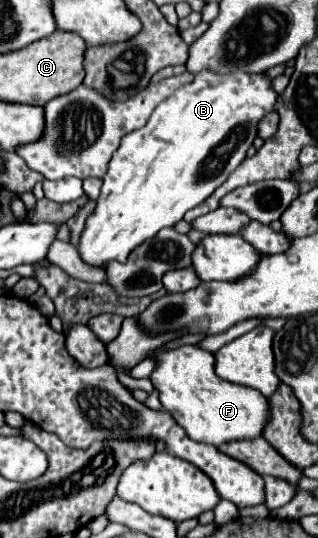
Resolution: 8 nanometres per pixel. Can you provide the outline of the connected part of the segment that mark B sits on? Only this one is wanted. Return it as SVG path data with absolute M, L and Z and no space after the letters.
M204 70L204 74L198 74L192 84L180 86L180 90L176 90L176 94L172 94L170 98L166 98L164 104L160 104L160 106L152 112L152 116L150 116L150 120L148 120L146 126L142 126L140 130L130 132L130 134L126 134L126 136L122 138L122 144L120 144L120 148L116 150L116 154L112 156L110 166L108 166L108 172L104 174L104 184L102 184L100 196L98 196L98 200L96 200L96 208L94 208L94 212L88 216L88 220L86 220L86 224L84 224L84 230L82 230L82 234L80 234L80 240L78 240L78 244L76 244L76 250L78 250L80 258L82 258L86 264L94 266L94 268L104 268L104 266L106 266L108 262L112 262L112 260L126 262L126 258L130 256L130 252L132 252L136 246L140 246L140 244L146 242L148 238L154 238L162 228L174 228L174 226L184 218L184 214L186 214L188 210L192 210L194 206L200 206L206 198L210 198L212 192L240 166L240 162L246 158L246 150L252 146L252 140L254 140L254 136L256 136L256 126L258 126L260 118L262 118L264 114L268 114L270 110L274 110L276 98L278 98L278 94L272 90L270 80L264 78L262 74L224 74L224 76L222 76L222 74L208 74L208 72Z

